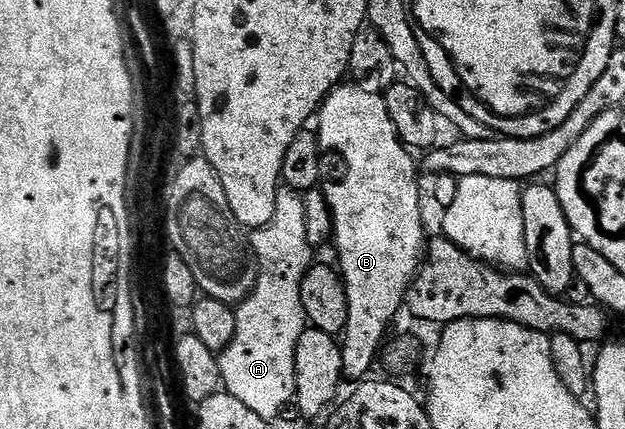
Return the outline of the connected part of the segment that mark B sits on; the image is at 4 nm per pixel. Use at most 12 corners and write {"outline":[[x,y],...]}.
{"outline":[[339,85],[316,134],[346,282],[367,378],[421,267],[419,164],[385,98]]}

